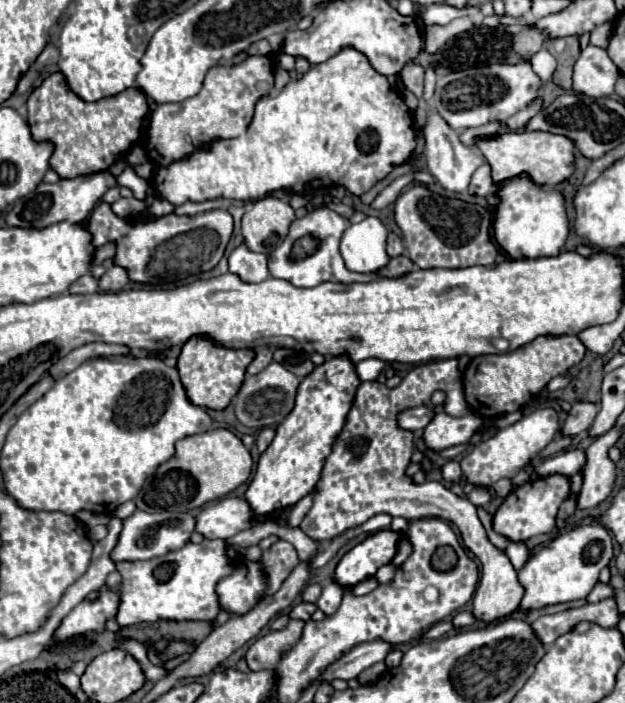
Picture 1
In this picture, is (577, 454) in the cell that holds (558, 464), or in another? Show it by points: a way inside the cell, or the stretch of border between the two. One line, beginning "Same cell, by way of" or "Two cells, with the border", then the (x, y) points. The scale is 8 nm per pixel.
Same cell, by way of (567, 461)

